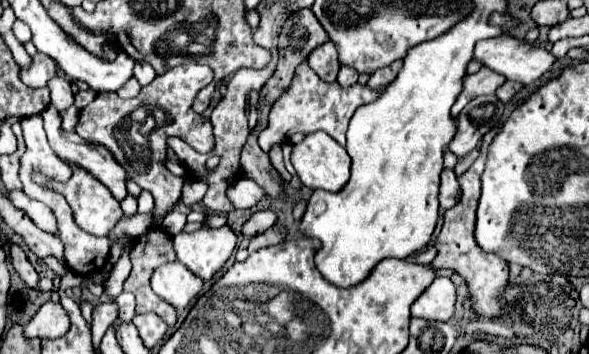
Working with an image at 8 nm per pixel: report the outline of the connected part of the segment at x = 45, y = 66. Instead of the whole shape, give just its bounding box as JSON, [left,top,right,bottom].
[20,55,56,87]

